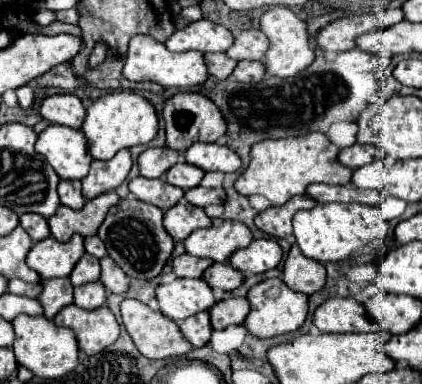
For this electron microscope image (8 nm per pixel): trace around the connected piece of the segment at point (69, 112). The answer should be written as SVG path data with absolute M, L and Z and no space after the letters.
M54 94L44 98L40 114L52 124L80 128L86 116L86 108L82 106L82 100L76 94Z

